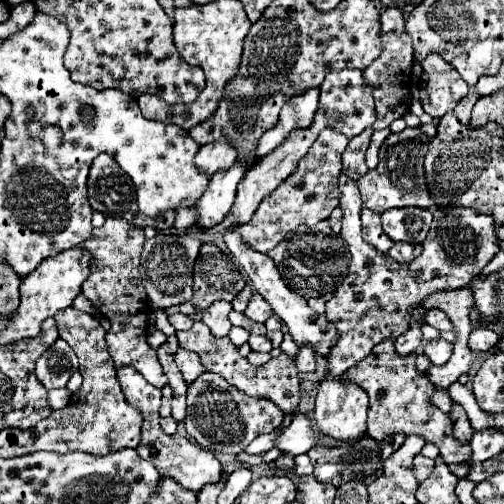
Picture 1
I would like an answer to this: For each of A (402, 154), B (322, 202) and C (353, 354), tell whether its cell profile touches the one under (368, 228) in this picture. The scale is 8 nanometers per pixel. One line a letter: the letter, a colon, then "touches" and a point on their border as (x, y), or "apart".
A: touches (372, 211)
B: apart
C: touches (365, 240)

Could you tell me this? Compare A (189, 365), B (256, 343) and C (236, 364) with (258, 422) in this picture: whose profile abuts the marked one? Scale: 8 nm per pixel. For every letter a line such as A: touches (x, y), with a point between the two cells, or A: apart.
A: touches (196, 379)
B: apart
C: touches (244, 391)

